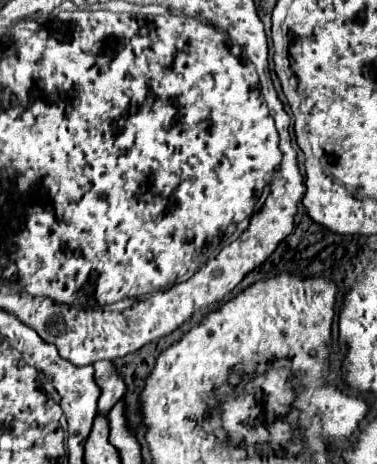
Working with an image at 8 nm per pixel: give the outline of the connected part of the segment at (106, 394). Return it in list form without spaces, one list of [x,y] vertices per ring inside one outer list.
[[[99,360],[97,364],[93,364],[95,370],[95,380],[97,386],[101,388],[101,396],[99,396],[99,414],[107,414],[113,404],[119,402],[119,398],[125,392],[125,382],[121,380],[121,376],[115,372],[113,364],[107,360]]]

